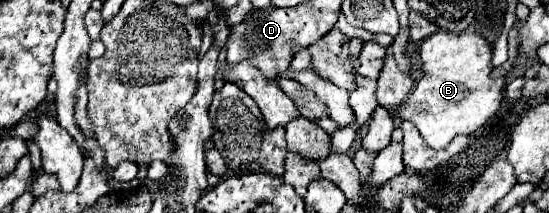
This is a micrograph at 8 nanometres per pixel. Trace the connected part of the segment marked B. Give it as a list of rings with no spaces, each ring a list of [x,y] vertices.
[[[435,32],[419,44],[417,60],[421,78],[407,100],[395,110],[399,120],[409,120],[433,150],[443,150],[459,134],[473,134],[501,106],[505,80],[491,78],[491,44],[473,32]]]

